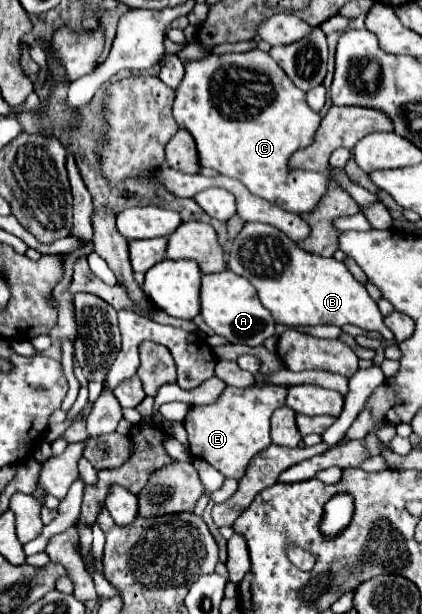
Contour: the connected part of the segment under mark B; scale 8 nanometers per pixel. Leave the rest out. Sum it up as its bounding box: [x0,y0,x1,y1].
[228,222,394,340]

